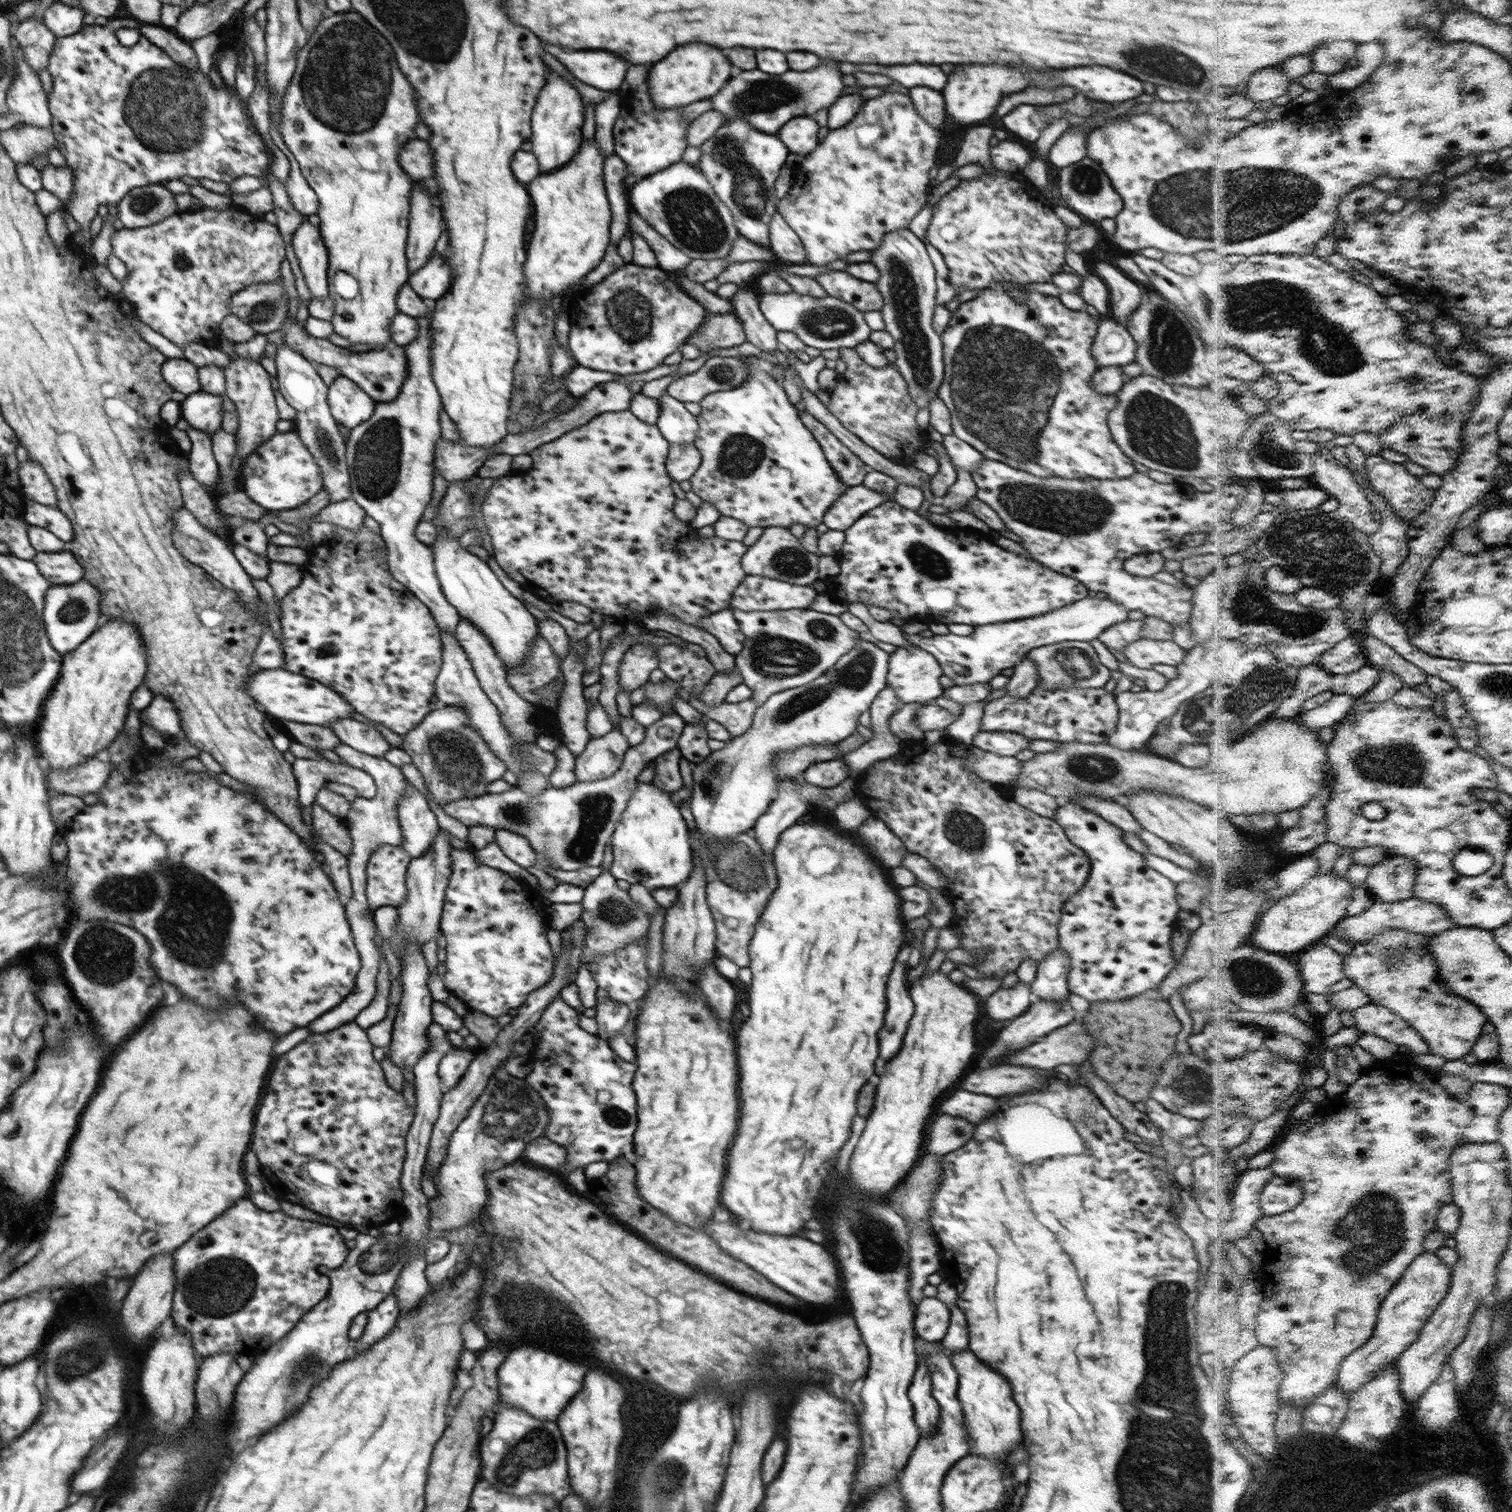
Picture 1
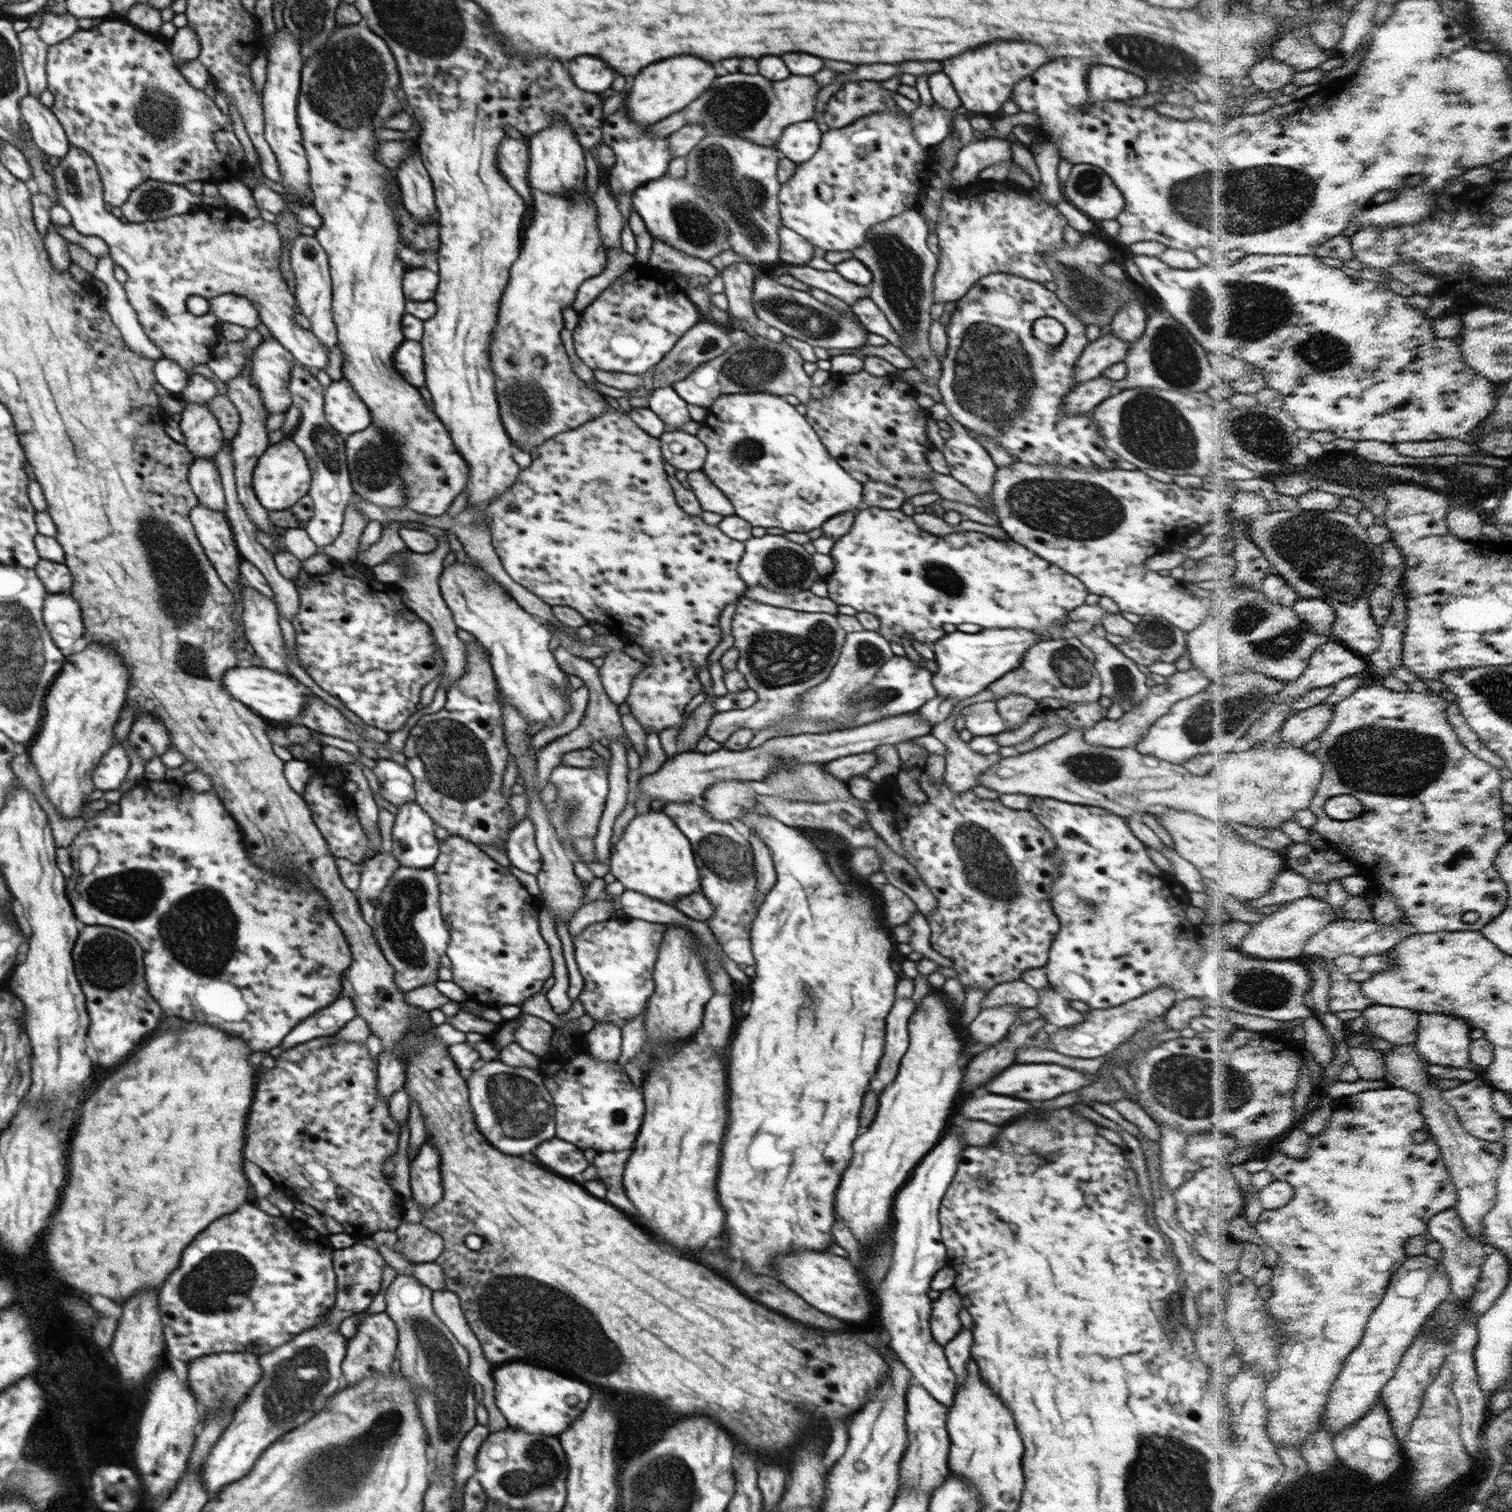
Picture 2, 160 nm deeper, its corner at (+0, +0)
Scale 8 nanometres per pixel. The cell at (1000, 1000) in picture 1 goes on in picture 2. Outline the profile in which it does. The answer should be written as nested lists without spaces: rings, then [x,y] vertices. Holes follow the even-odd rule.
[[[1006,1005],[1000,1008],[981,1010],[980,1014],[967,1026],[973,1042],[982,1046],[992,1046],[1004,1040],[1015,1025],[1017,1014],[1024,1008]]]

